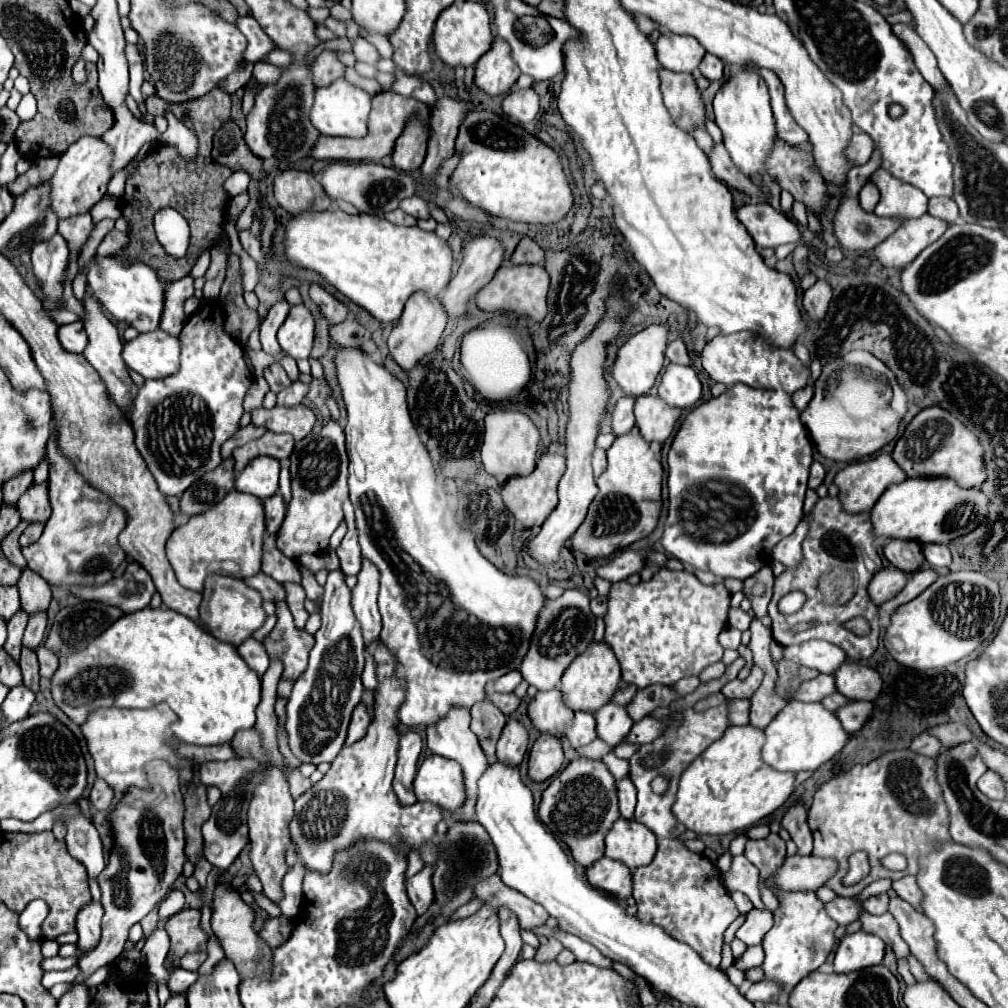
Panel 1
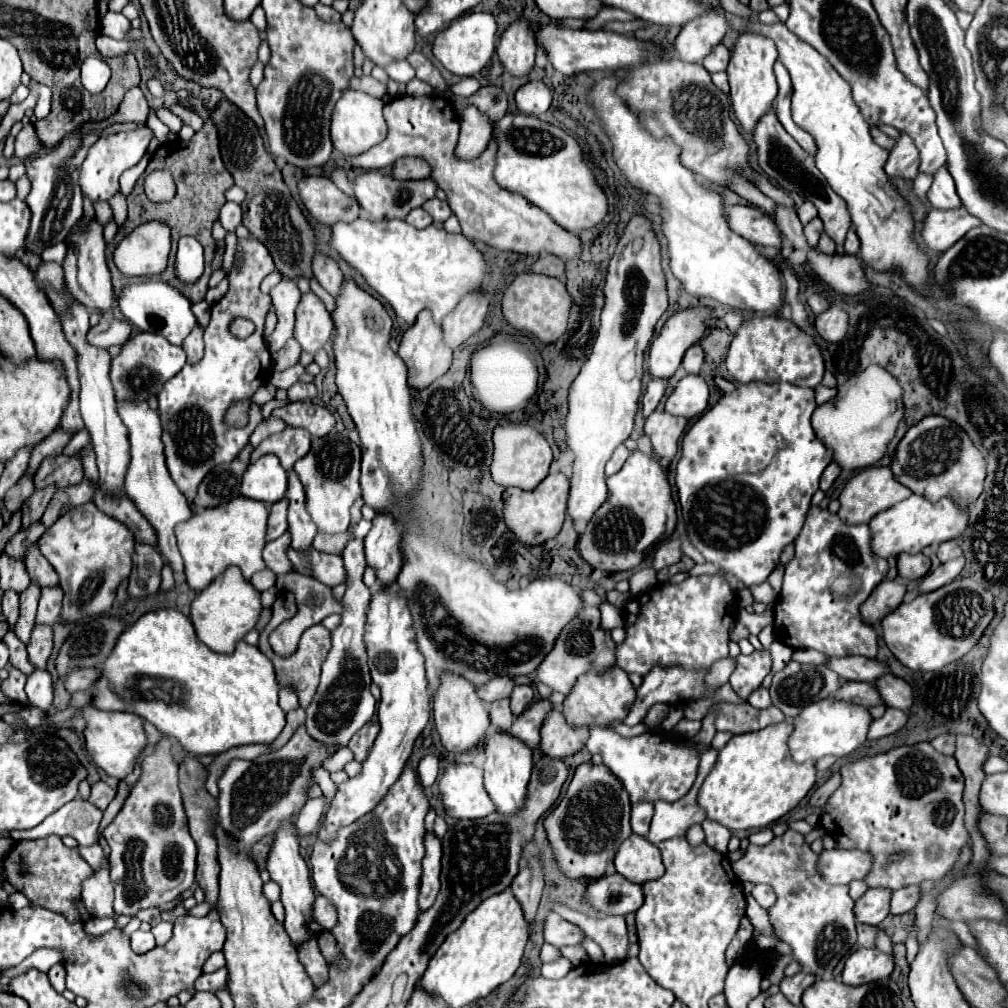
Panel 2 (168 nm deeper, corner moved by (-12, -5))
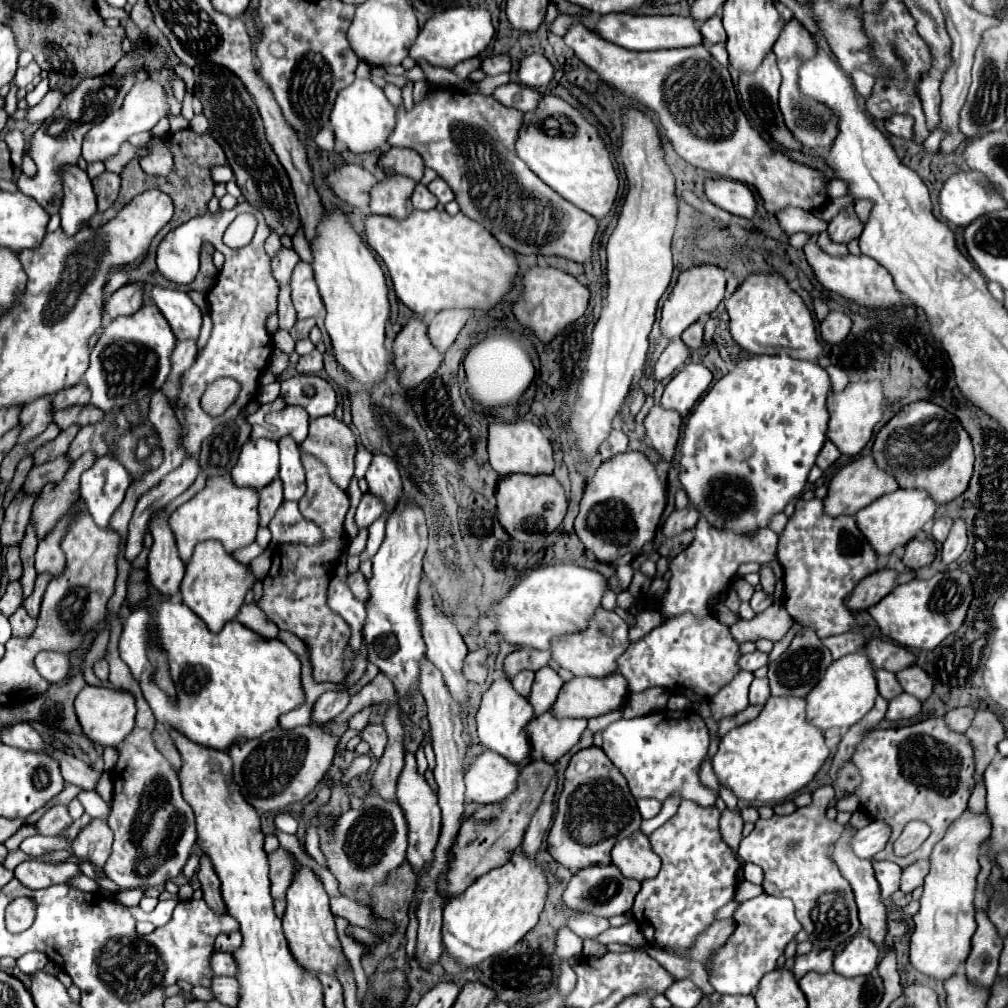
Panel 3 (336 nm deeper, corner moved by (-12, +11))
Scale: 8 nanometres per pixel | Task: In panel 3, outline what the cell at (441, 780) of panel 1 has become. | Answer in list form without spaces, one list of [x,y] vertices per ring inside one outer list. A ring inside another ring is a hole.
[[[491,750],[475,756],[465,768],[465,798],[479,804],[501,802],[515,790],[519,766],[509,764]]]

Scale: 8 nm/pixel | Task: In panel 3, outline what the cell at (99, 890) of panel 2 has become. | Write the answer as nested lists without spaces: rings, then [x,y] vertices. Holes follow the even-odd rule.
[[[95,818],[81,834],[73,840],[71,850],[77,858],[91,862],[99,872],[103,872],[109,856],[111,856],[111,844],[113,844],[113,832],[107,826],[107,822]]]

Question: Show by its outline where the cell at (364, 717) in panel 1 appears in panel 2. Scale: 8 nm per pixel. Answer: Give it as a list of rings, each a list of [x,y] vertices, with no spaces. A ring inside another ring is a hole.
[[[369,722],[369,724],[365,724],[365,726],[351,738],[349,748],[353,750],[355,760],[363,762],[363,760],[367,758],[367,754],[371,752],[373,742],[375,742],[375,738],[377,738],[377,734],[379,734],[379,724]]]

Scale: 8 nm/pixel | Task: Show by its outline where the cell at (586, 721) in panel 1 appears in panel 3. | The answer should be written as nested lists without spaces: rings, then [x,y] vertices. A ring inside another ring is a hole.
[[[661,710],[653,712],[641,718],[621,718],[613,724],[609,724],[603,730],[603,752],[607,758],[621,770],[621,774],[627,778],[627,784],[631,788],[631,794],[639,798],[655,798],[655,800],[665,800],[669,794],[679,794],[687,800],[693,800],[695,804],[707,808],[715,804],[717,794],[699,782],[699,766],[707,754],[709,748],[709,728],[705,720],[695,712],[695,710],[685,710],[685,712],[673,712],[673,710]]]

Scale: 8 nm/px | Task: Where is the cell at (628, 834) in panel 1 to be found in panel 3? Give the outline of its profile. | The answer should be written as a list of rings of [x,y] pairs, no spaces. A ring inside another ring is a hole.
[[[641,830],[615,844],[611,858],[613,864],[623,872],[623,876],[635,878],[639,882],[653,878],[661,868],[661,858],[653,852],[649,838]]]

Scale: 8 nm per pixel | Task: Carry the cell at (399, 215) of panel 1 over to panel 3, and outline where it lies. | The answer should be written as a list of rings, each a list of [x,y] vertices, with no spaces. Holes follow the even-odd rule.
[[[417,184],[419,188],[415,188],[415,192],[413,192],[413,196],[411,196],[411,202],[413,202],[413,208],[417,208],[417,210],[431,210],[431,208],[435,208],[437,206],[437,200],[435,200],[435,196],[427,190],[427,186],[423,186],[423,184]]]

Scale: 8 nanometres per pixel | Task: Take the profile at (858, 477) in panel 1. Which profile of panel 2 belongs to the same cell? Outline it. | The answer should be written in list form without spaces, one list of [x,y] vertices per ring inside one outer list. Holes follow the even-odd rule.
[[[871,466],[871,468],[865,468],[861,470],[857,476],[853,476],[843,492],[839,494],[839,516],[843,522],[849,522],[849,524],[867,524],[875,514],[891,508],[893,504],[909,498],[913,492],[909,488],[905,488],[903,484],[899,484],[893,476],[891,476],[891,470],[887,466]]]

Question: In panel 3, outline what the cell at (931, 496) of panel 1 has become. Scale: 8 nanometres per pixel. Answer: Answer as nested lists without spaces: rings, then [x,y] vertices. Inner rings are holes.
[[[899,488],[891,494],[881,496],[879,500],[871,502],[863,510],[859,510],[859,514],[855,518],[857,518],[857,526],[867,536],[867,540],[875,548],[875,552],[879,556],[885,556],[885,554],[891,554],[897,546],[903,546],[909,540],[913,540],[917,536],[917,532],[935,518],[935,512],[937,512],[937,504],[935,504],[935,500],[931,500],[931,496],[925,490]]]

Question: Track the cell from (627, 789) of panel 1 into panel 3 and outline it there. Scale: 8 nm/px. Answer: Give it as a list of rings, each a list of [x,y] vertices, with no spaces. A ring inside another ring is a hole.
[[[641,798],[641,800],[637,800],[637,808],[641,812],[641,818],[653,818],[659,814],[661,802],[651,800],[651,798]]]

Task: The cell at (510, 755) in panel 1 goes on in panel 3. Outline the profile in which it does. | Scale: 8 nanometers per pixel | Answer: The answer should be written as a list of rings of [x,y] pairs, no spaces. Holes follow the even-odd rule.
[[[545,666],[545,668],[541,668],[541,670],[535,672],[535,682],[533,682],[531,694],[527,698],[529,704],[533,706],[535,716],[539,716],[539,714],[543,714],[543,712],[547,712],[547,710],[553,708],[561,686],[563,686],[563,680],[549,666]]]

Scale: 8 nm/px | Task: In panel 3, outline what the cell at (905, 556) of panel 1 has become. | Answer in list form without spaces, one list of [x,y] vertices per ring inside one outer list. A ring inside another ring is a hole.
[[[915,538],[907,544],[903,554],[903,564],[911,570],[919,570],[923,566],[929,566],[937,554],[937,546],[931,538]]]

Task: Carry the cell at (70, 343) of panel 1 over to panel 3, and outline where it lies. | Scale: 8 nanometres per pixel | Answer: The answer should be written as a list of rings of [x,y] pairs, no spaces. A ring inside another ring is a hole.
[[[127,284],[127,286],[119,288],[115,294],[111,294],[105,300],[103,318],[115,320],[119,316],[135,314],[143,302],[143,288],[145,288],[145,284]]]

